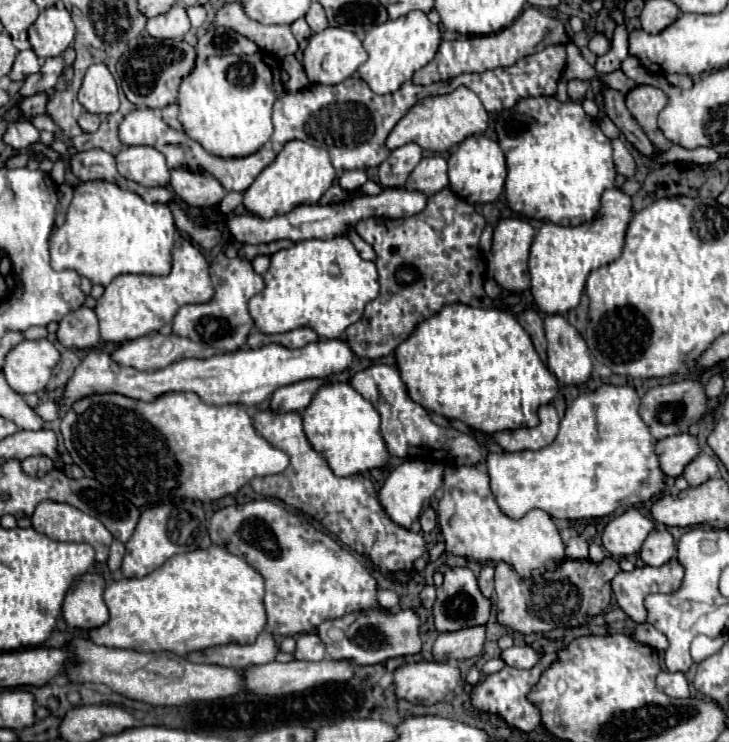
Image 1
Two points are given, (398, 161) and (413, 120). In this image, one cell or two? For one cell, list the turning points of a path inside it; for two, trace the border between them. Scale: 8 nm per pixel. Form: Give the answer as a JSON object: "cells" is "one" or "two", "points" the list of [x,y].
{"cells":"two","points":[[391,150],[398,149],[398,147],[403,147],[408,143],[416,143],[416,145],[419,145],[424,150],[425,153]]}

